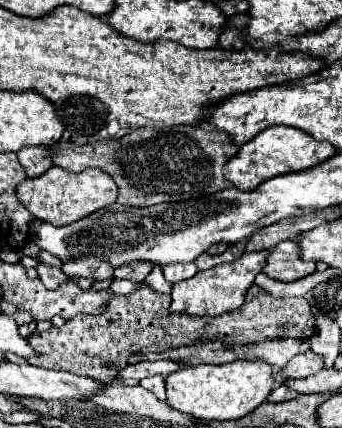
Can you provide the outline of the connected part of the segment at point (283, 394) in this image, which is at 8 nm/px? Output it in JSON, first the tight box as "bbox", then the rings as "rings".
{"bbox":[267,385,299,403],"rings":[[[279,385],[271,391],[271,395],[267,397],[267,401],[271,403],[279,403],[279,401],[289,401],[289,399],[295,399],[299,393],[295,393],[293,389],[287,389],[285,385]]]}

